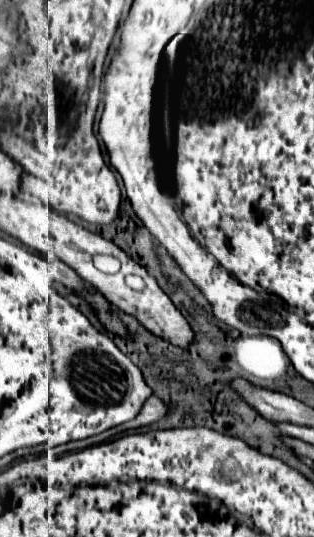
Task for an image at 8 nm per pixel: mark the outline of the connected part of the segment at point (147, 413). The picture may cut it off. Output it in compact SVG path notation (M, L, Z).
M151 396L151 398L147 400L147 404L143 406L143 412L139 412L139 416L137 416L135 420L129 420L127 424L121 424L121 426L111 428L111 432L113 432L113 436L115 436L115 434L121 434L121 432L125 432L125 430L149 426L149 424L153 424L153 422L159 422L167 412L169 412L167 404L165 404L161 398Z

